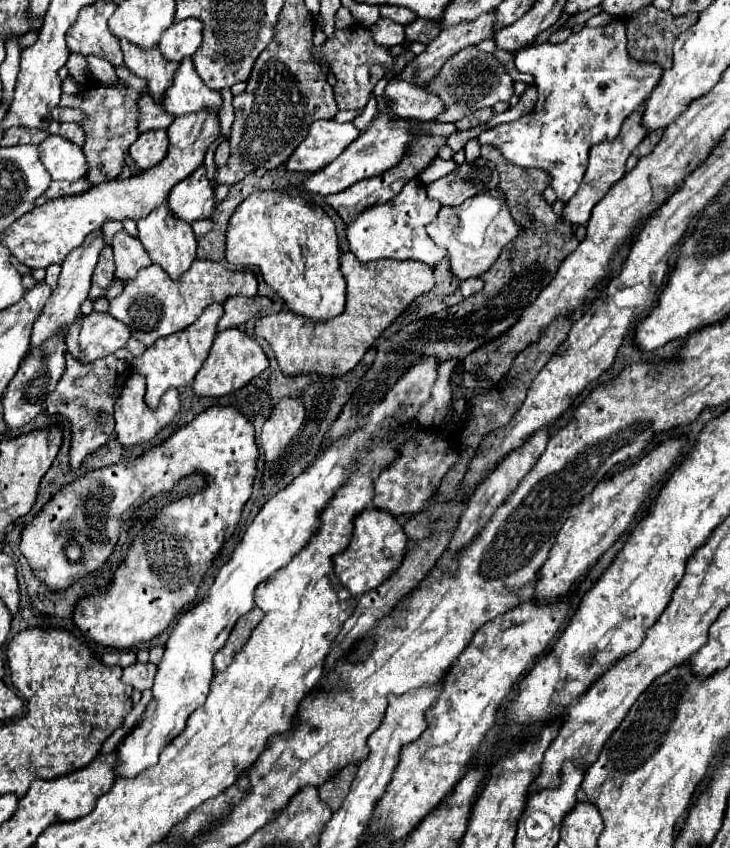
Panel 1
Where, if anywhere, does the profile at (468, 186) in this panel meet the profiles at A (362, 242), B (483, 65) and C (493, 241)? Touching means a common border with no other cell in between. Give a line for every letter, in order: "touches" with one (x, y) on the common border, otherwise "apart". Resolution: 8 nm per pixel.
A: touches (432, 198)
B: apart
C: touches (471, 196)

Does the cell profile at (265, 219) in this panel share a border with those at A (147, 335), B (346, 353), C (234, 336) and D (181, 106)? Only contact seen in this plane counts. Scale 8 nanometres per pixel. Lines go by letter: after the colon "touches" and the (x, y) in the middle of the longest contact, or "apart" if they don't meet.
A: touches (243, 268)
B: touches (345, 298)
C: apart
D: apart

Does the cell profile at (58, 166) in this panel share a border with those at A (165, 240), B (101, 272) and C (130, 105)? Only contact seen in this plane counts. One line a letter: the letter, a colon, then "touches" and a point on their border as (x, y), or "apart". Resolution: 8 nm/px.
A: apart
B: apart
C: touches (86, 159)

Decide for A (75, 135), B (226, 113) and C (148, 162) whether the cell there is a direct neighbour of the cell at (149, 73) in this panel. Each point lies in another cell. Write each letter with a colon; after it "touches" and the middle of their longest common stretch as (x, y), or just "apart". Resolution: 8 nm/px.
A: apart
B: apart
C: apart

